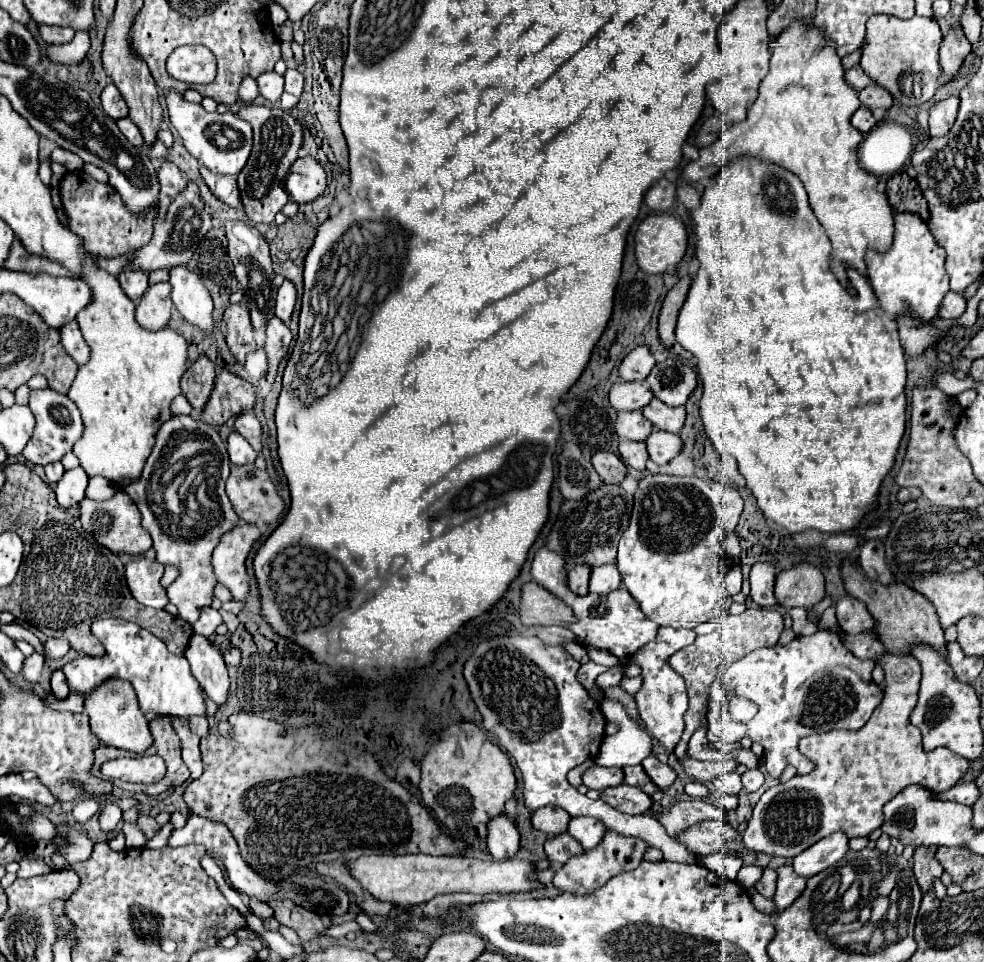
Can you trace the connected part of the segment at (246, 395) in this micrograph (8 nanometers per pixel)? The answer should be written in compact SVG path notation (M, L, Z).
M222 368L216 374L212 394L200 414L200 420L210 426L226 424L244 408L252 408L254 400L256 400L254 386Z

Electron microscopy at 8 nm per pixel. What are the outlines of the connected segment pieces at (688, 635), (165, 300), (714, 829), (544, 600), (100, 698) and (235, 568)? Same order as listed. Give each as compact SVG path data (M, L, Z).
M660 628L658 636L652 644L646 644L644 648L640 648L640 652L636 652L636 656L632 656L632 660L642 666L642 678L644 684L640 688L640 692L636 694L636 704L638 704L638 712L640 718L646 726L646 730L658 740L662 742L662 746L666 748L668 754L672 754L674 746L678 744L682 730L684 730L684 712L686 712L686 688L684 688L684 680L680 674L676 674L672 670L672 666L668 664L668 658L672 654L676 654L678 650L686 648L692 644L692 640L696 638L696 634L692 630L674 630L674 628Z
M168 282L150 286L136 304L136 320L146 330L160 330L172 316L172 300Z
M706 820L688 828L680 834L680 842L688 848L688 852L696 852L700 856L712 854L714 850L732 854L750 852L742 842L742 834L738 834L730 824L715 820Z
M528 582L522 588L520 620L524 626L568 626L576 622L572 608L560 598L552 596L536 582Z
M118 678L106 680L100 688L96 688L94 692L90 692L86 696L84 710L90 716L92 732L106 746L114 746L114 748L120 748L120 750L142 754L154 742L152 734L148 730L148 720L146 720L146 716L138 708L136 692L134 692L132 684L128 684L126 680L118 680Z
M240 522L230 532L220 536L220 544L212 554L212 568L218 582L224 584L240 602L246 600L250 580L246 574L246 558L258 538L260 530L256 524Z

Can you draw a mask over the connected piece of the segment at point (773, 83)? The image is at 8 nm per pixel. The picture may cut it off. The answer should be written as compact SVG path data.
M792 22L776 40L776 48L772 50L770 58L770 70L766 78L760 82L758 98L748 110L746 120L730 128L730 132L726 134L726 144L712 144L708 148L702 148L700 158L684 168L684 180L704 182L712 178L716 170L724 168L738 156L760 158L790 170L802 180L814 214L832 242L833 272L842 280L844 288L854 292L854 288L848 282L848 270L856 268L860 274L868 276L866 252L888 252L894 238L894 214L888 204L888 198L886 194L878 192L878 178L864 172L858 166L858 144L862 142L862 134L850 124L850 116L858 108L858 94L844 80L844 68L840 64L840 56L836 56L834 52L834 44L820 36L820 32L814 26Z

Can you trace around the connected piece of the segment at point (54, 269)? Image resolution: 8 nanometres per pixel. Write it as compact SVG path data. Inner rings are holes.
M20 240L12 242L10 254L4 260L4 268L22 270L22 272L46 272L52 276L72 276L70 272L64 272L64 268L60 268L56 262L28 256L28 252L24 252L24 246L20 244Z

